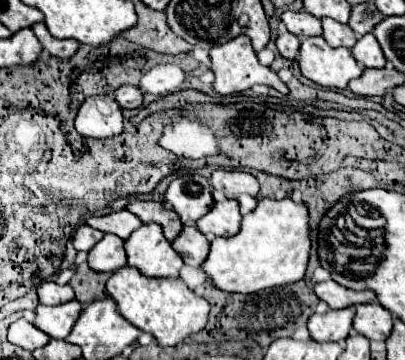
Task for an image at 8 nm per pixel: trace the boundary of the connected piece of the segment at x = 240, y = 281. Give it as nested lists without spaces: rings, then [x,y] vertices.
[[[259,199],[259,205],[243,215],[241,231],[233,237],[217,237],[211,241],[209,257],[203,271],[223,291],[229,293],[257,293],[261,289],[295,283],[303,279],[311,251],[309,209],[301,201],[285,199]]]

